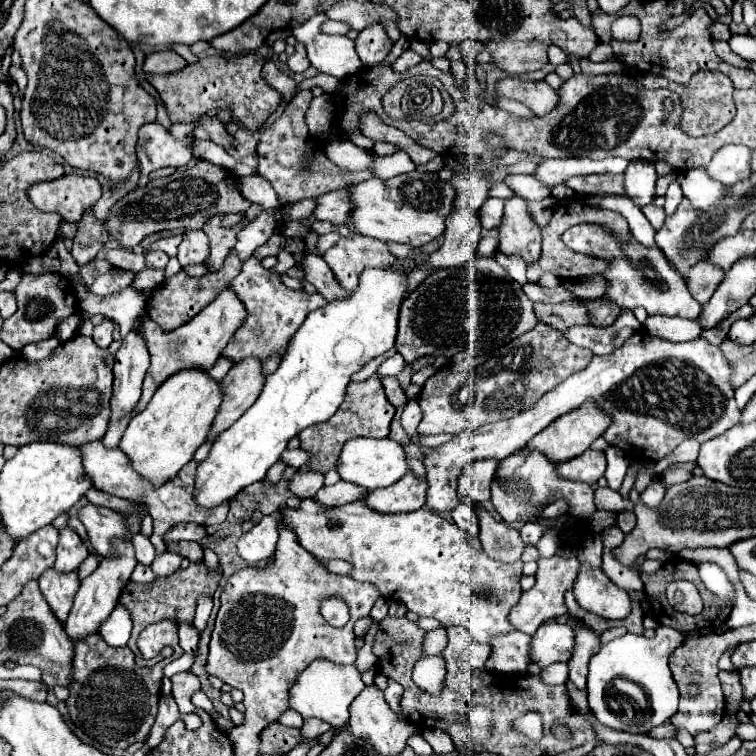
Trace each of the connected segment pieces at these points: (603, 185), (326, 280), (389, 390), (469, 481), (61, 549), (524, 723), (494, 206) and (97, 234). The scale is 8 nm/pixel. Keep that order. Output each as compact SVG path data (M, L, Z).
M624 173L618 175L588 175L580 177L580 183L566 183L574 185L574 191L586 193L586 195L602 195L602 193L624 193Z
M308 253L304 257L304 277L306 277L306 281L314 283L318 293L324 299L328 299L328 301L336 301L340 297L348 297L348 291L340 287L340 283L336 281L332 269L318 255L310 255Z
M382 377L380 381L382 381L382 387L384 387L384 391L386 391L386 399L388 399L394 407L402 407L402 405L408 403L408 399L406 399L400 383L398 383L394 377Z
M484 459L474 461L462 469L458 477L458 495L470 497L474 503L484 503L490 499L490 483L494 479L498 461Z
M66 527L60 531L60 543L56 549L56 563L54 563L56 571L60 571L60 573L76 571L88 555L90 555L88 547L72 529Z
M528 711L522 717L516 719L516 729L520 729L524 735L532 737L532 739L540 739L542 737L542 717L536 711Z
M500 199L484 201L484 205L476 213L480 217L480 225L484 225L484 229L498 227L502 221L502 207L504 207L504 201L500 201Z
M90 207L84 209L82 219L78 221L78 233L72 239L72 251L70 251L76 263L80 267L90 263L106 241L108 241L108 231L104 229L104 223L94 217Z

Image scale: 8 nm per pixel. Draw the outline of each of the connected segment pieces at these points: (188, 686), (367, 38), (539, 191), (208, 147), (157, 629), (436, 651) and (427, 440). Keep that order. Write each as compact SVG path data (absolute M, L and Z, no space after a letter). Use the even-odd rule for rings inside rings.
M182 671L182 673L174 675L170 681L172 681L172 695L174 695L176 703L178 703L180 713L194 713L196 707L192 705L190 697L192 697L194 691L200 689L198 677L194 673L190 673L190 671Z
M380 23L366 27L358 35L354 45L356 45L356 53L358 53L358 57L366 69L382 63L392 49L392 41L388 39L388 35Z
M506 175L504 183L510 185L510 189L514 193L520 193L522 197L526 197L528 201L542 201L546 197L550 197L550 189L542 187L532 175Z
M194 139L192 155L194 155L194 159L204 159L204 161L208 161L212 165L220 165L220 167L224 167L224 169L228 169L228 171L232 171L232 173L236 173L240 177L242 175L258 175L256 169L252 169L246 163L230 157L222 147L214 145L212 141L198 141L198 139Z
M164 619L158 623L148 625L140 637L138 637L138 649L142 653L144 659L152 659L156 657L166 645L172 647L174 651L182 651L178 647L178 623Z
M444 629L428 631L426 641L424 641L424 653L426 655L440 655L444 647L446 647L446 631Z
M416 435L416 443L420 445L420 447L430 447L430 449L436 449L436 447L440 447L440 445L444 445L444 443L448 443L452 439L452 435L432 435L432 437L422 437L422 435Z

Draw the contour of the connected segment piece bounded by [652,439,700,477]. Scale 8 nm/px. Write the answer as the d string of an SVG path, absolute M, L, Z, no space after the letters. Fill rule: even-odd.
M690 439L690 441L682 441L664 461L658 461L654 463L652 467L652 477L658 477L664 469L668 469L670 465L676 465L676 463L694 463L696 457L698 457L698 449L700 449L700 443Z

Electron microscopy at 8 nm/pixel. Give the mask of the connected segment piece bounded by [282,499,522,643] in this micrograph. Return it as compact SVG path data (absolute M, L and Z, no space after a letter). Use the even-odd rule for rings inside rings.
M304 499L300 509L282 509L282 517L288 525L298 531L298 543L318 559L344 559L352 565L350 577L362 583L376 585L384 599L400 601L408 611L420 617L434 617L444 627L462 625L468 629L470 637L478 643L488 643L496 633L508 633L514 627L508 621L510 609L522 595L520 575L522 561L512 565L490 559L480 549L480 539L462 533L450 521L438 517L428 509L416 509L412 513L376 513L362 501L348 503L344 507L320 507L314 499Z

